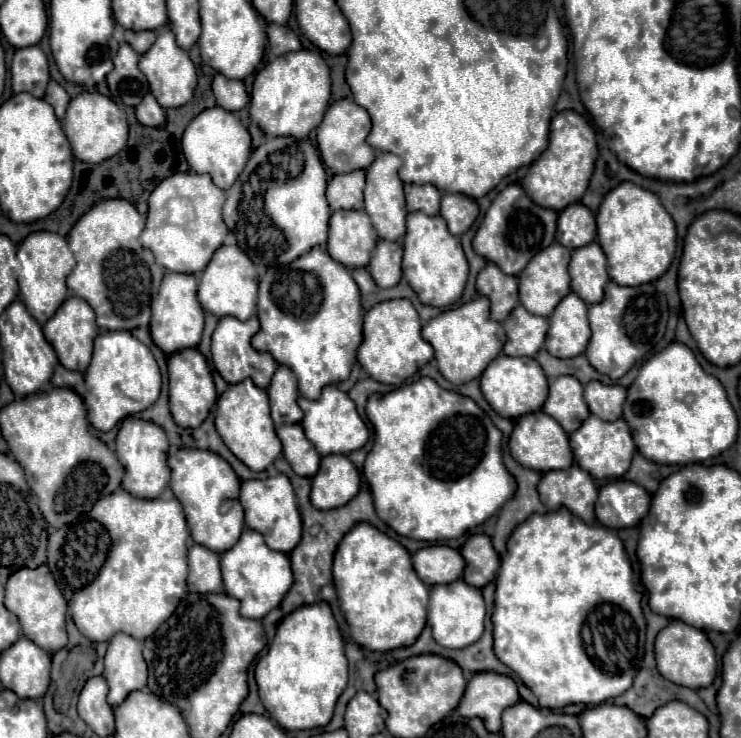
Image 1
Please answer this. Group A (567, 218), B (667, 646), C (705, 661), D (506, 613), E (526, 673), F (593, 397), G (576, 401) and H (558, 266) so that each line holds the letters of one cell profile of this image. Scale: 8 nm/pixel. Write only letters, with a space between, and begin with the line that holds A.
A
B C
D E
F
G
H

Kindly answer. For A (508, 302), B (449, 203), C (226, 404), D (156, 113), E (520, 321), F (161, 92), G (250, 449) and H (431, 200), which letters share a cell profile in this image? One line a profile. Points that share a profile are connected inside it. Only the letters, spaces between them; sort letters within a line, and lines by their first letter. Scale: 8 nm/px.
A
B
C G
D
E
F
H

